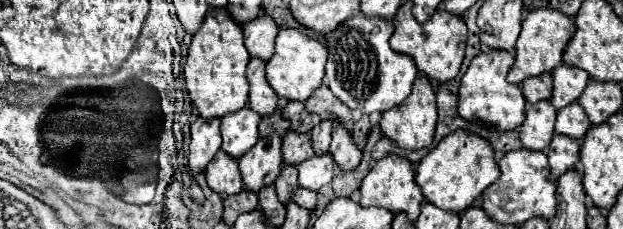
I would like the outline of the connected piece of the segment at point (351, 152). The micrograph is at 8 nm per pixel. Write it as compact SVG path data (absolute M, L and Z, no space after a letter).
M338 124L332 132L332 144L330 144L330 156L336 162L336 166L346 172L354 170L356 164L360 164L362 152L356 148L352 136L344 132L344 124Z

